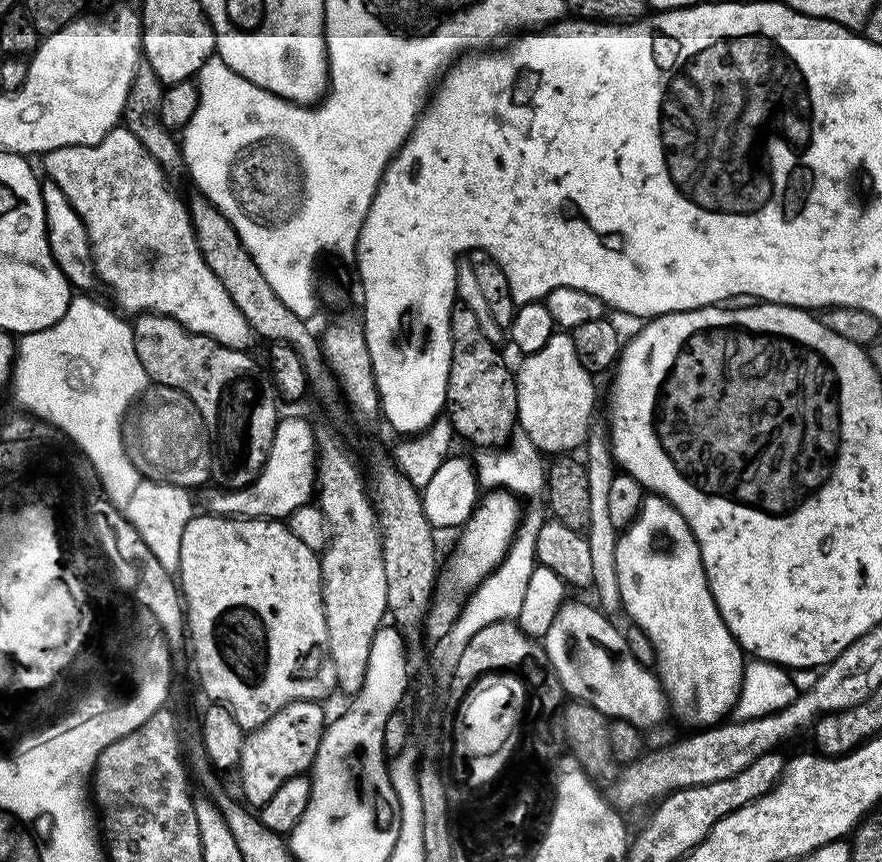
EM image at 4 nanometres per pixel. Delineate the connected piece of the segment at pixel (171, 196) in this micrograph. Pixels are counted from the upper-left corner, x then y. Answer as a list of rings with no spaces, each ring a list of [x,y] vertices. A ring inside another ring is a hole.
[[[117,126],[96,144],[45,152],[42,160],[48,171],[47,179],[58,185],[62,194],[66,194],[70,206],[74,206],[78,218],[82,218],[92,243],[92,257],[96,263],[99,283],[105,284],[112,291],[117,304],[115,307],[121,313],[148,312],[168,316],[189,332],[209,336],[227,348],[251,349],[254,333],[250,322],[246,322],[238,306],[234,306],[230,294],[226,294],[226,286],[222,286],[202,256],[185,201],[176,200],[175,194],[168,189],[170,184],[164,171],[154,162],[154,158],[150,158],[134,134],[130,134],[123,126]]]

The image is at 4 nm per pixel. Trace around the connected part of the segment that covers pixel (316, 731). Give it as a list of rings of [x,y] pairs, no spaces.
[[[315,700],[290,702],[262,726],[251,729],[245,735],[238,773],[240,772],[240,788],[245,796],[243,799],[249,805],[259,806],[270,802],[271,796],[278,791],[278,786],[282,786],[282,782],[311,769],[318,754],[318,742],[326,727],[324,707],[323,703]]]

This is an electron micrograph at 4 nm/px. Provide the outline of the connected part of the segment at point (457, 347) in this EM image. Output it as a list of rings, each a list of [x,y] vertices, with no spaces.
[[[463,306],[453,307],[452,313],[450,314],[450,330],[452,331],[452,361],[450,362],[450,374],[448,375],[448,405],[446,413],[453,422],[455,428],[455,435],[460,436],[464,440],[469,440],[472,444],[477,444],[477,449],[480,450],[495,450],[501,446],[507,445],[509,441],[513,439],[514,429],[517,427],[518,421],[516,418],[516,377],[513,369],[507,368],[506,365],[500,364],[500,356],[496,353],[497,345],[486,338],[486,334],[482,330],[482,326],[478,322],[478,318],[474,314],[474,310]]]

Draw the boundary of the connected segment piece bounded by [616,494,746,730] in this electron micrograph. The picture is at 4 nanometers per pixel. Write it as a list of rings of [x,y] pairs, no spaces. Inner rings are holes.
[[[659,494],[645,495],[643,504],[640,505],[640,513],[632,519],[631,524],[619,533],[620,541],[616,544],[616,588],[620,591],[620,600],[624,603],[624,608],[628,611],[628,620],[636,624],[654,642],[656,647],[656,663],[654,665],[655,675],[658,677],[660,687],[664,689],[667,707],[684,724],[689,724],[689,729],[699,730],[701,728],[711,728],[712,725],[721,723],[724,716],[733,711],[736,707],[736,700],[740,694],[740,684],[743,682],[744,667],[746,665],[746,653],[740,647],[740,643],[732,637],[732,631],[726,626],[722,614],[716,605],[716,599],[712,596],[712,591],[708,585],[708,575],[702,562],[702,554],[698,550],[698,542],[682,514],[672,503]]]

